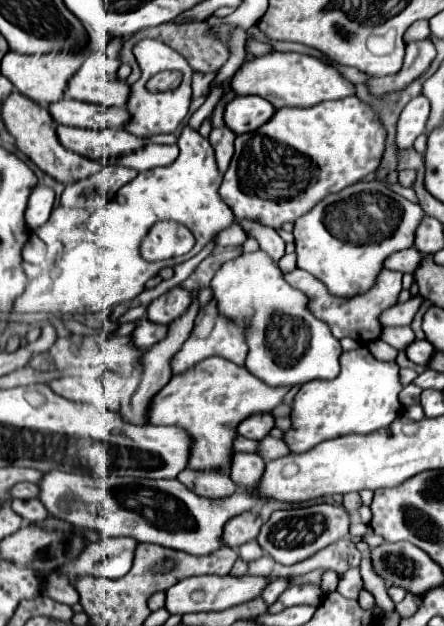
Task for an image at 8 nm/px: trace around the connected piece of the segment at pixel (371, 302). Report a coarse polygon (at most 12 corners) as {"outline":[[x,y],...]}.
{"outline":[[303,269],[285,275],[309,297],[337,339],[381,339],[379,315],[401,293],[401,273],[383,269],[375,287],[341,299]]}

